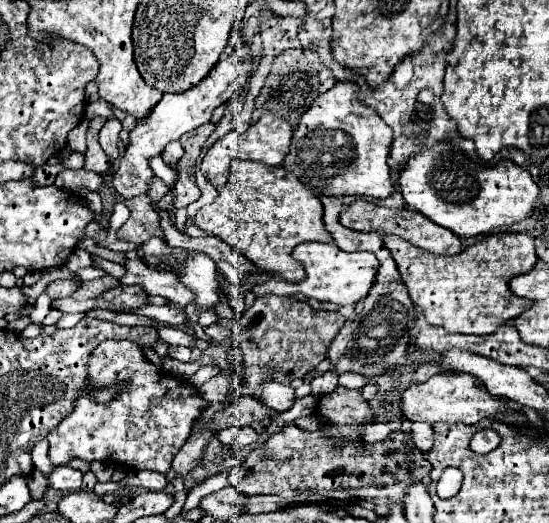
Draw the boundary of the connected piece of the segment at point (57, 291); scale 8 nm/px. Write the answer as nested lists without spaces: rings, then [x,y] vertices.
[[[56,280],[46,288],[46,294],[50,298],[66,298],[66,296],[72,296],[76,292],[76,288],[78,288],[78,284],[74,280]]]

